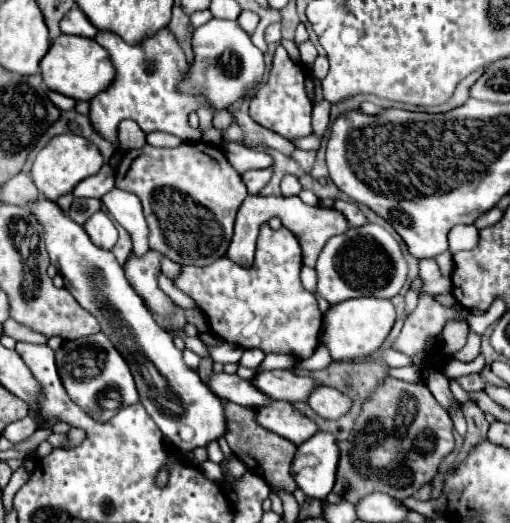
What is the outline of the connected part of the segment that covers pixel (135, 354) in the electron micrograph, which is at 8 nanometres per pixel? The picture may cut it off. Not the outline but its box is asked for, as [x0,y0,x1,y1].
[30,197,226,451]

